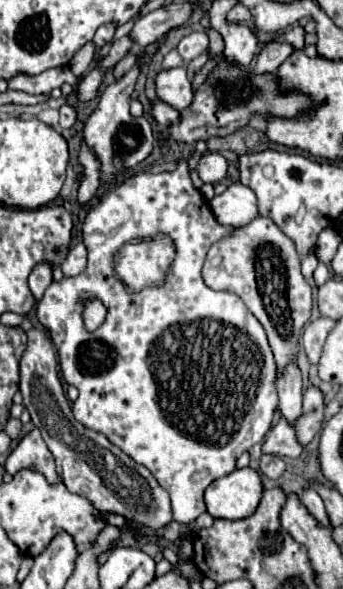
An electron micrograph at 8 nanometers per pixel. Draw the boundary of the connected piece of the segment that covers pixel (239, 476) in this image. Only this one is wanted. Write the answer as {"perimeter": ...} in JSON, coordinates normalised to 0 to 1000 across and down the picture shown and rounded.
{"perimeter":[[[685,796],[633,813],[598,834],[603,871],[621,881],[714,881],[732,878],[767,840],[767,823],[743,796]]]}

